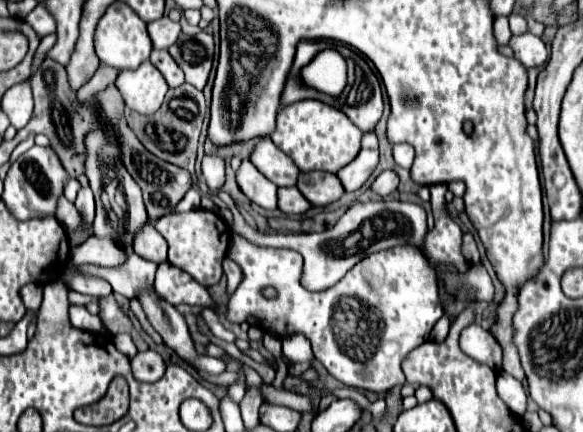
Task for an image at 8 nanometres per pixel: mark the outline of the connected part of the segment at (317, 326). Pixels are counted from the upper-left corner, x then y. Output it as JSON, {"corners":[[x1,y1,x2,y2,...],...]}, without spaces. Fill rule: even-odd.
{"corners":[[233,233,227,255,241,267,243,279,237,291,231,295,225,317,231,323,243,323,253,317,263,331,279,339,285,339,293,333,303,333,311,341,315,359,321,361,323,367,335,379,355,389,387,393,391,387,403,385,405,383,405,375,401,369,403,359,407,357,409,351,413,351,425,339,429,339,433,325,443,315,435,271,431,269,429,263,425,263,423,253,413,245,397,245,393,249,385,249,365,257,345,275,345,279,323,291,307,291,301,285,303,257,291,249,259,247,247,241,245,237],[267,287,273,287,277,291,273,299,267,299,263,295,263,289]]}

